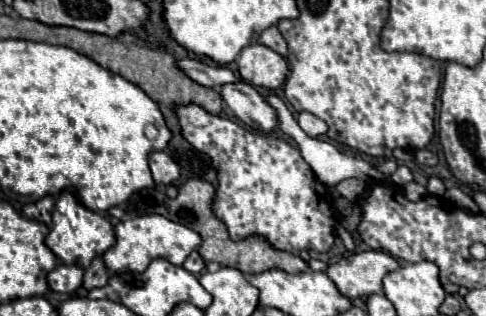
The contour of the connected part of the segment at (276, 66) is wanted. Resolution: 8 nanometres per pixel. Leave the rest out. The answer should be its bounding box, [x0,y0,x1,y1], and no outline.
[237,43,287,89]

